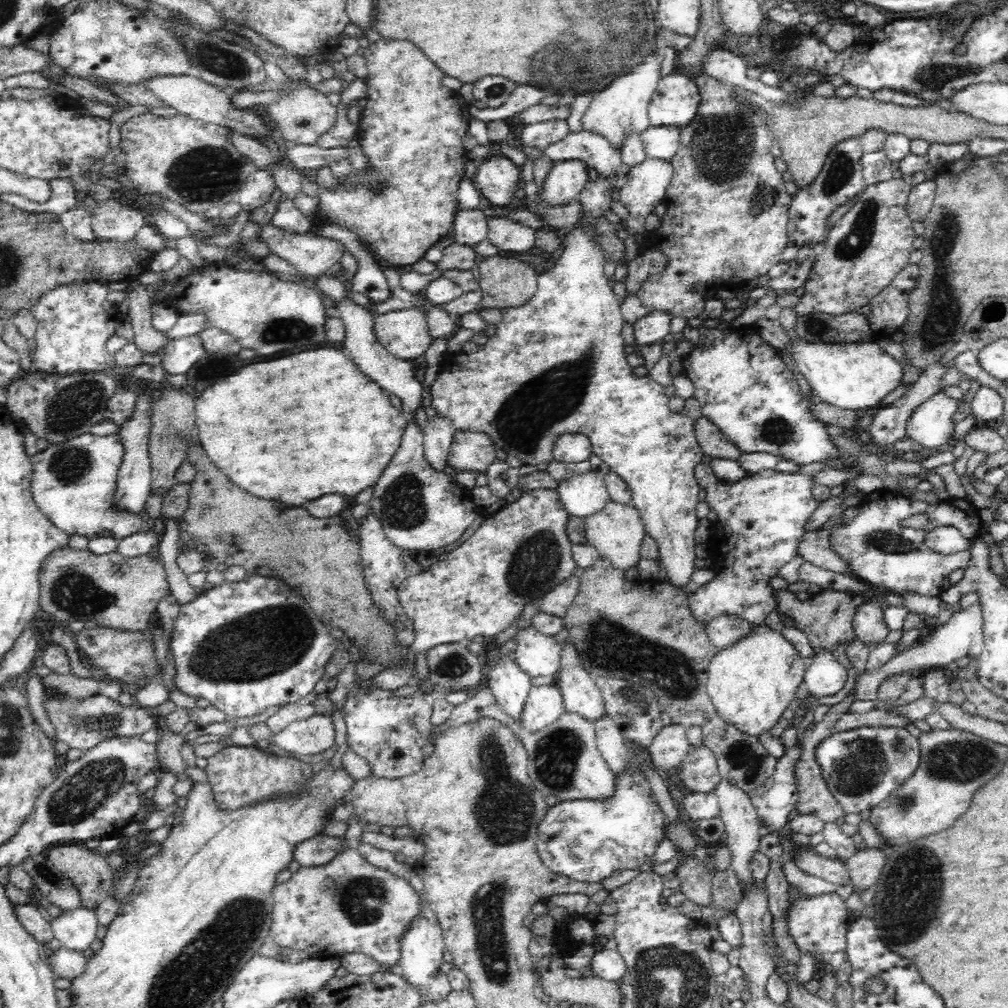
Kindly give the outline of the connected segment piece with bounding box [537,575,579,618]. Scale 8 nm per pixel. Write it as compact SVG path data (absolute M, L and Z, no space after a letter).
M574 575L565 578L540 598L540 606L537 606L538 611L563 618L574 602L578 589L579 582Z

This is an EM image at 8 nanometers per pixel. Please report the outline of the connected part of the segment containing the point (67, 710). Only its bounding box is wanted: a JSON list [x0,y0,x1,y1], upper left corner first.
[43,689,157,753]

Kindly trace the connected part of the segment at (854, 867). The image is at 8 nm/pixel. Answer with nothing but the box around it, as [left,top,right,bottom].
[843,847,886,895]

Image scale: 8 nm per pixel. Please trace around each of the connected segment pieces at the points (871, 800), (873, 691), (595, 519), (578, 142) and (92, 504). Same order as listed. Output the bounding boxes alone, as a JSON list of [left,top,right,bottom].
[[815,727,921,814],[854,601,983,700],[586,501,647,570],[543,129,631,184],[30,432,145,539]]

